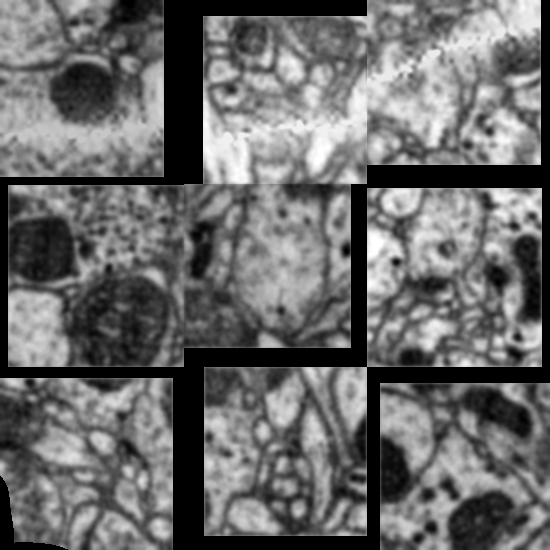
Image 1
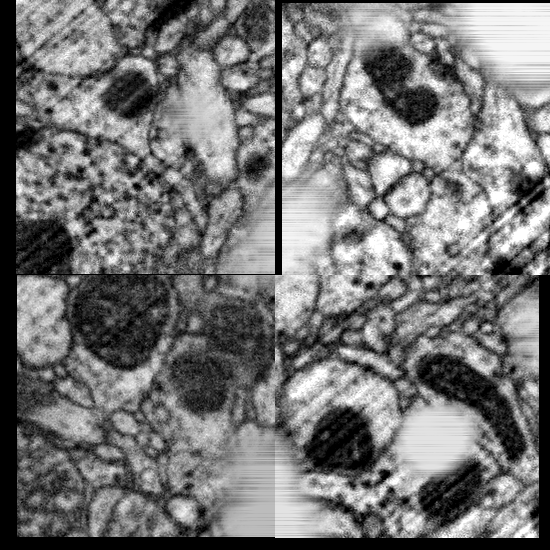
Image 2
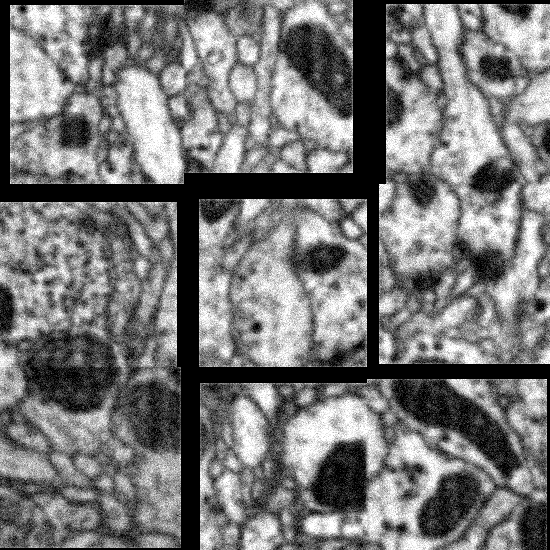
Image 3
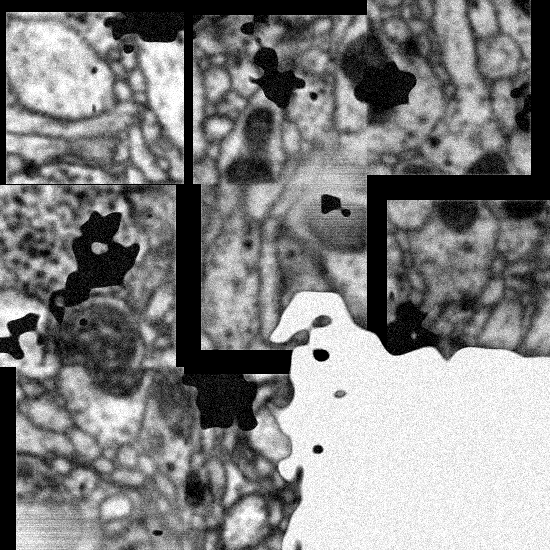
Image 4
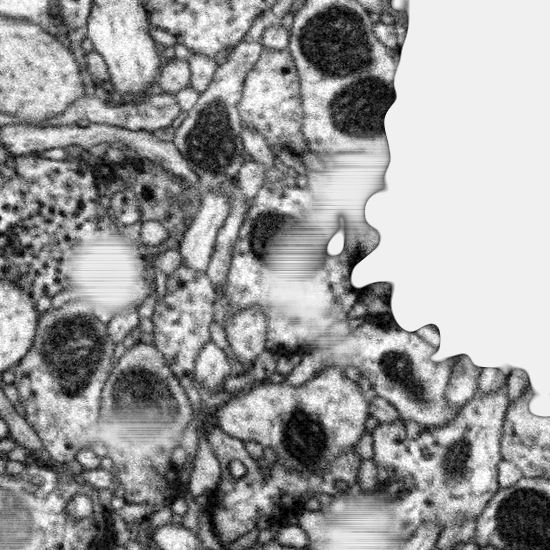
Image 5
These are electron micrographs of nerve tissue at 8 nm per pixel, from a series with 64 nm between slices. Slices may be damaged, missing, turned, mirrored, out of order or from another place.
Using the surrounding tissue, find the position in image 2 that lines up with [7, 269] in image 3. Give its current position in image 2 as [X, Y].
[67, 214]

